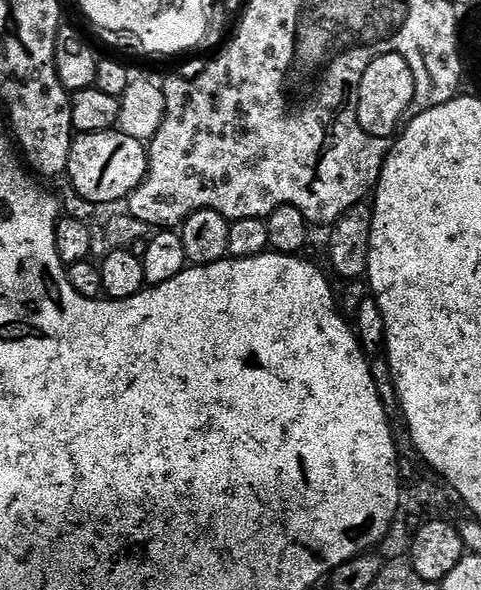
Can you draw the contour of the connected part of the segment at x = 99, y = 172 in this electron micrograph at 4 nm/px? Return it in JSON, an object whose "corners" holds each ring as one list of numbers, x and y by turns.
{"corners":[[119,129,77,134,72,140,66,175,67,178,72,178,73,189,88,203,116,203,119,199,120,202,127,200,148,176,148,147,144,141,135,140]]}

